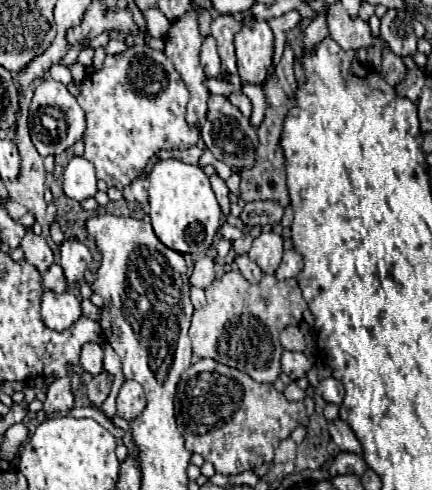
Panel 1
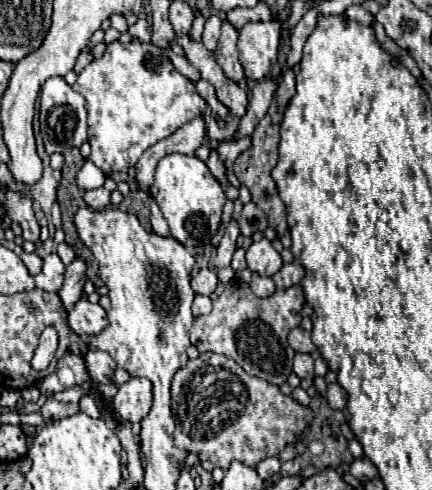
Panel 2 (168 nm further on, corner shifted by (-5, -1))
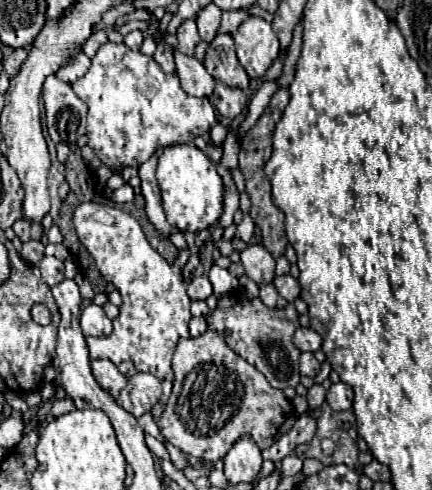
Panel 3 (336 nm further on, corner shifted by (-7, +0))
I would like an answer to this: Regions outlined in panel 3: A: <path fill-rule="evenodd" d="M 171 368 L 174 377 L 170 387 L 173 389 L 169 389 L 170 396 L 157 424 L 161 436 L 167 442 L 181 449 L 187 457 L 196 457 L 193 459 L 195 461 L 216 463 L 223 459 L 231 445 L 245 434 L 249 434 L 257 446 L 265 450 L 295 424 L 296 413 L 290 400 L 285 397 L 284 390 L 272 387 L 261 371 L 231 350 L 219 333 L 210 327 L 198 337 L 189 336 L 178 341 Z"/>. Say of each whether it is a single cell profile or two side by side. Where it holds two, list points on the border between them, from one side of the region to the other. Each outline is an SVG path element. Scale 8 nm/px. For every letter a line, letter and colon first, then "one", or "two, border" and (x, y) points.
A: one

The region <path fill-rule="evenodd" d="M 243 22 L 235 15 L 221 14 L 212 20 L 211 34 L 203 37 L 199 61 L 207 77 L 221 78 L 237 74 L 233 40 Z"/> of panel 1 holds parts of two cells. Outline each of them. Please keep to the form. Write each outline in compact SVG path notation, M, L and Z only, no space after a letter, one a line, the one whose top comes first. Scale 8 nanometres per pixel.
M221 14L220 17L212 20L211 37L216 40L222 72L226 74L226 77L237 74L237 59L233 40L242 24L239 16L228 14Z
M208 34L208 36L203 37L201 43L201 51L199 53L199 61L207 77L226 77L226 74L222 72L221 61L220 56L218 56L216 40L214 40L214 37L211 37L211 34Z

